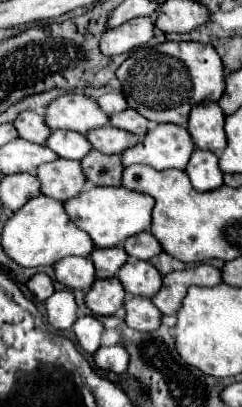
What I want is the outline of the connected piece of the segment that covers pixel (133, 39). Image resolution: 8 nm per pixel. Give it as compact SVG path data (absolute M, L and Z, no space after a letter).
M133 18L117 28L109 28L101 38L101 52L105 56L127 54L143 48L155 36L155 26L151 18Z

